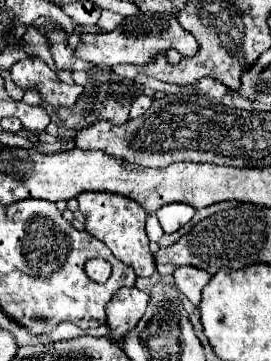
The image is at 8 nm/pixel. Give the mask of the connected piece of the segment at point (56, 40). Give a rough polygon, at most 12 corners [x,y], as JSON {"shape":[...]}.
{"shape":[[63,32],[47,34],[57,68],[61,70],[95,70],[73,56],[65,46]]}

